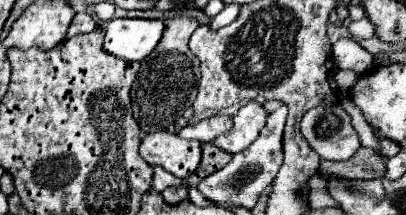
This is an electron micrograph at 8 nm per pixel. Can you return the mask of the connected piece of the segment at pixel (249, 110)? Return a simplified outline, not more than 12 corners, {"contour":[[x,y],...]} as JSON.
{"contour":[[246,102],[232,116],[232,130],[212,144],[230,154],[246,150],[264,128],[268,112]]}

